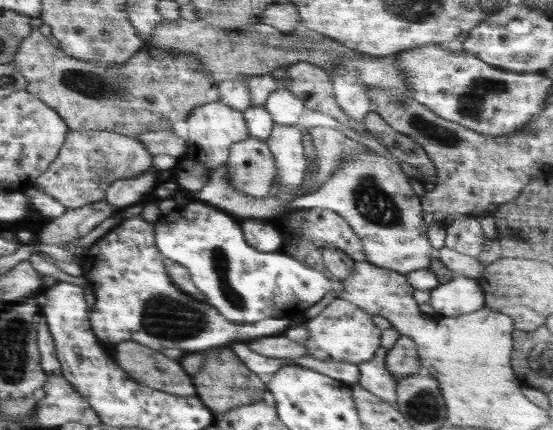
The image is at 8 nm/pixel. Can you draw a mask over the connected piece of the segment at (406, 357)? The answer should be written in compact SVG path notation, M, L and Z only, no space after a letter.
M399 335L399 340L385 355L387 372L400 381L406 376L424 371L416 351L416 344L409 336Z

